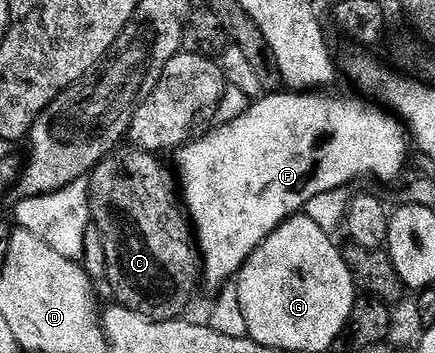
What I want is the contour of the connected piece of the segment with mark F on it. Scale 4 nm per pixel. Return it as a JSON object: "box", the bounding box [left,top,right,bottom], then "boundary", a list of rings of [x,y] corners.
{"box":[176,92,411,288],"boundary":[[[269,92],[256,99],[250,105],[239,120],[231,120],[231,124],[223,124],[210,129],[201,135],[200,138],[186,142],[180,150],[176,151],[177,170],[179,175],[179,190],[183,195],[183,205],[188,213],[190,223],[195,231],[195,245],[201,255],[201,265],[203,267],[204,285],[220,288],[230,281],[234,276],[240,274],[241,267],[254,254],[263,240],[271,236],[280,228],[288,218],[300,215],[305,206],[315,196],[323,192],[340,190],[348,187],[348,182],[353,182],[356,178],[361,178],[364,174],[370,174],[373,178],[378,178],[381,182],[393,182],[405,170],[405,161],[409,158],[409,146],[411,150],[411,138],[406,127],[392,113],[386,112],[380,105],[372,106],[364,97],[361,98],[340,98],[333,92]]]}

